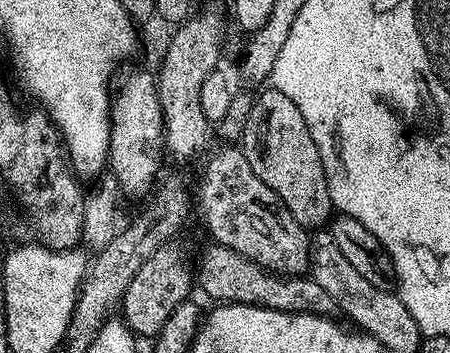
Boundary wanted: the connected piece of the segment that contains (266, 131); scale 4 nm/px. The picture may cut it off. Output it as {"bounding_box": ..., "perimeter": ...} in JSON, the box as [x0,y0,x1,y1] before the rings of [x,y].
{"bounding_box":[240,86,334,230],"perimeter":[[[273,86],[266,89],[258,98],[253,99],[250,105],[249,116],[246,117],[245,128],[242,130],[240,146],[248,164],[256,176],[263,180],[264,184],[272,188],[279,196],[281,202],[288,208],[292,218],[307,230],[316,230],[325,227],[334,212],[331,194],[328,192],[327,176],[323,168],[323,160],[316,142],[312,140],[311,132],[304,123],[304,116],[299,108],[284,92],[280,92]]]}

